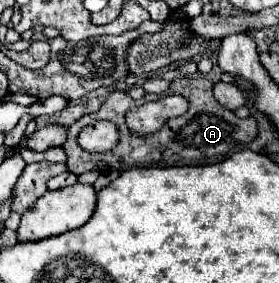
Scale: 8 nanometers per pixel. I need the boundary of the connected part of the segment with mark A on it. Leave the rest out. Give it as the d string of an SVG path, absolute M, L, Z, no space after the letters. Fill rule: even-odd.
M180 76L180 78L172 80L168 94L186 96L190 100L190 108L184 116L170 120L170 124L166 128L156 132L156 136L148 136L148 138L130 136L126 122L124 122L124 114L130 108L136 108L136 106L146 104L150 100L158 100L158 96L146 94L140 100L132 100L126 92L114 90L106 98L106 102L100 106L98 112L84 118L86 120L84 124L76 122L68 128L68 140L64 144L64 152L68 154L68 170L74 172L76 176L80 176L80 174L84 174L96 166L100 170L124 170L124 168L132 168L132 166L176 166L176 164L186 164L186 162L198 162L198 164L206 162L208 164L208 162L214 162L216 158L226 158L226 154L232 154L230 150L234 146L248 144L258 136L258 122L252 116L240 120L232 110L226 110L224 106L220 106L216 102L216 98L212 96L212 88L214 88L214 82L202 80L202 78ZM90 120L110 120L116 124L116 128L120 132L120 140L112 150L98 154L98 152L86 152L84 148L80 148L80 144L78 144L80 128L90 124Z

